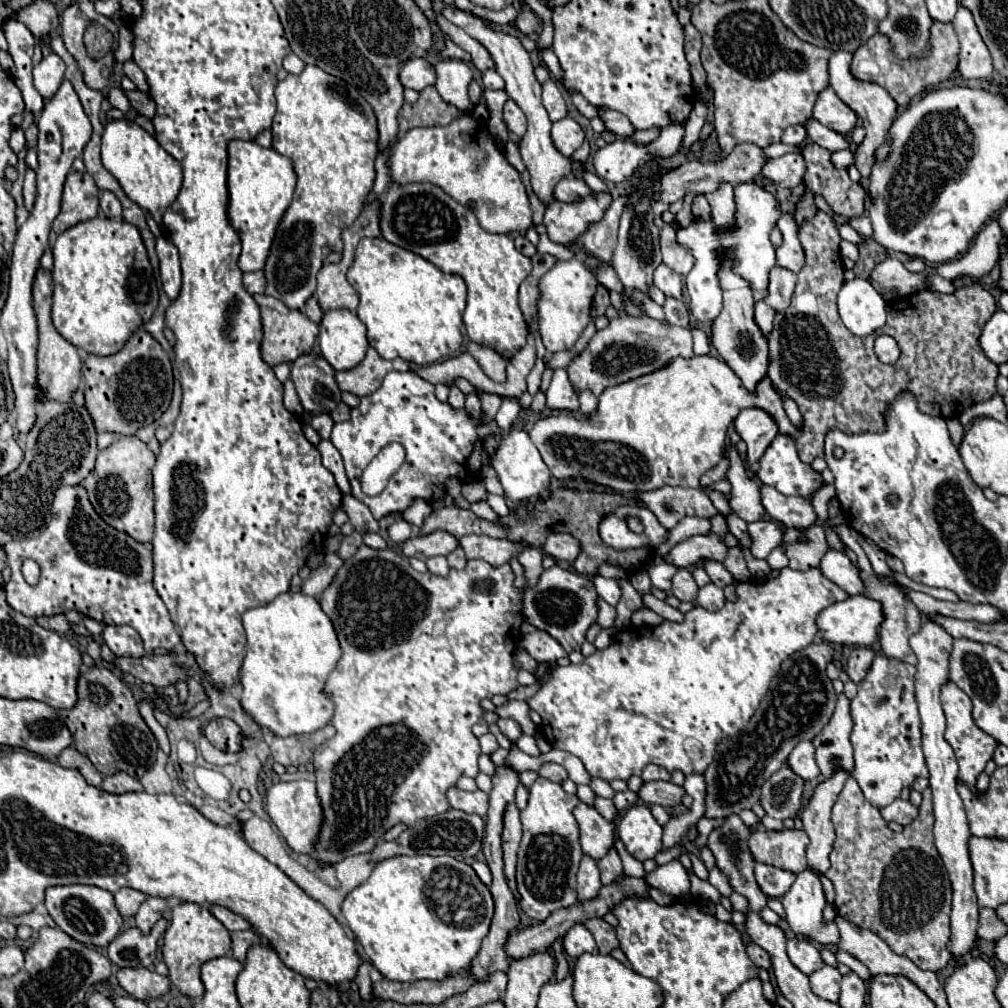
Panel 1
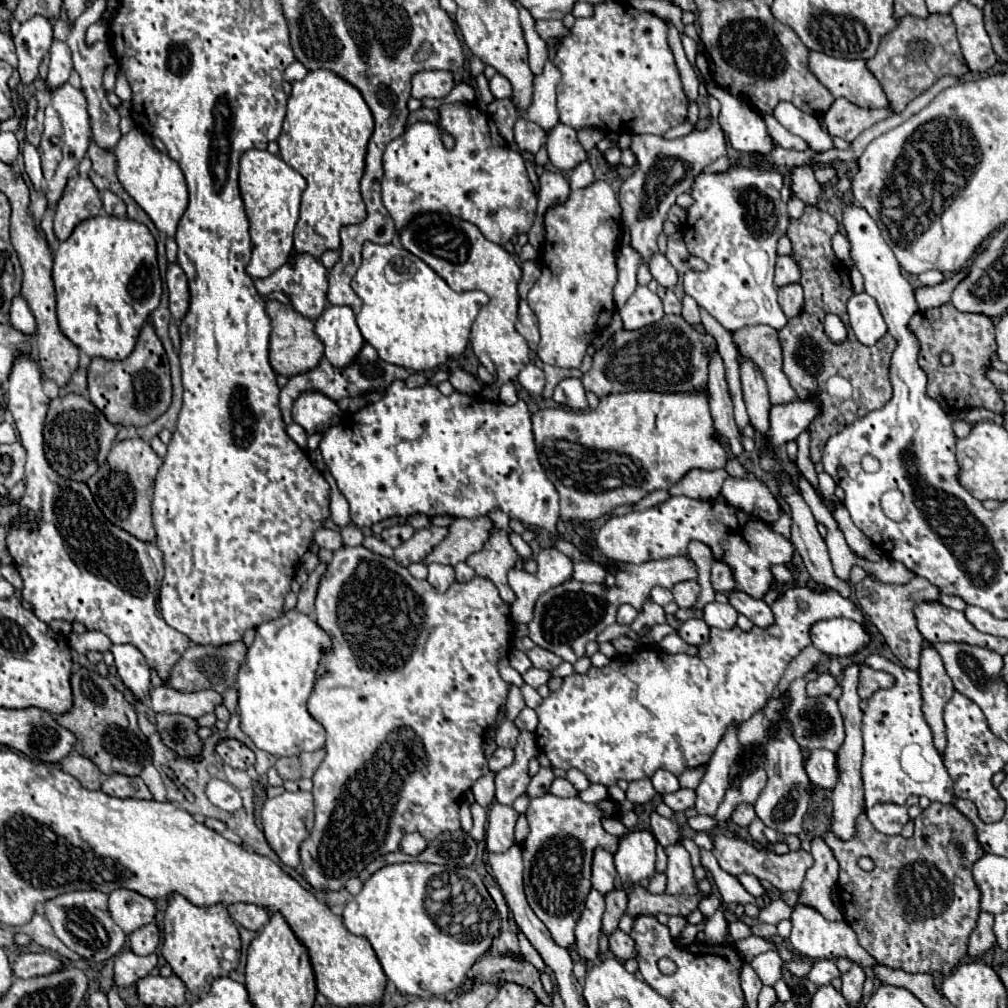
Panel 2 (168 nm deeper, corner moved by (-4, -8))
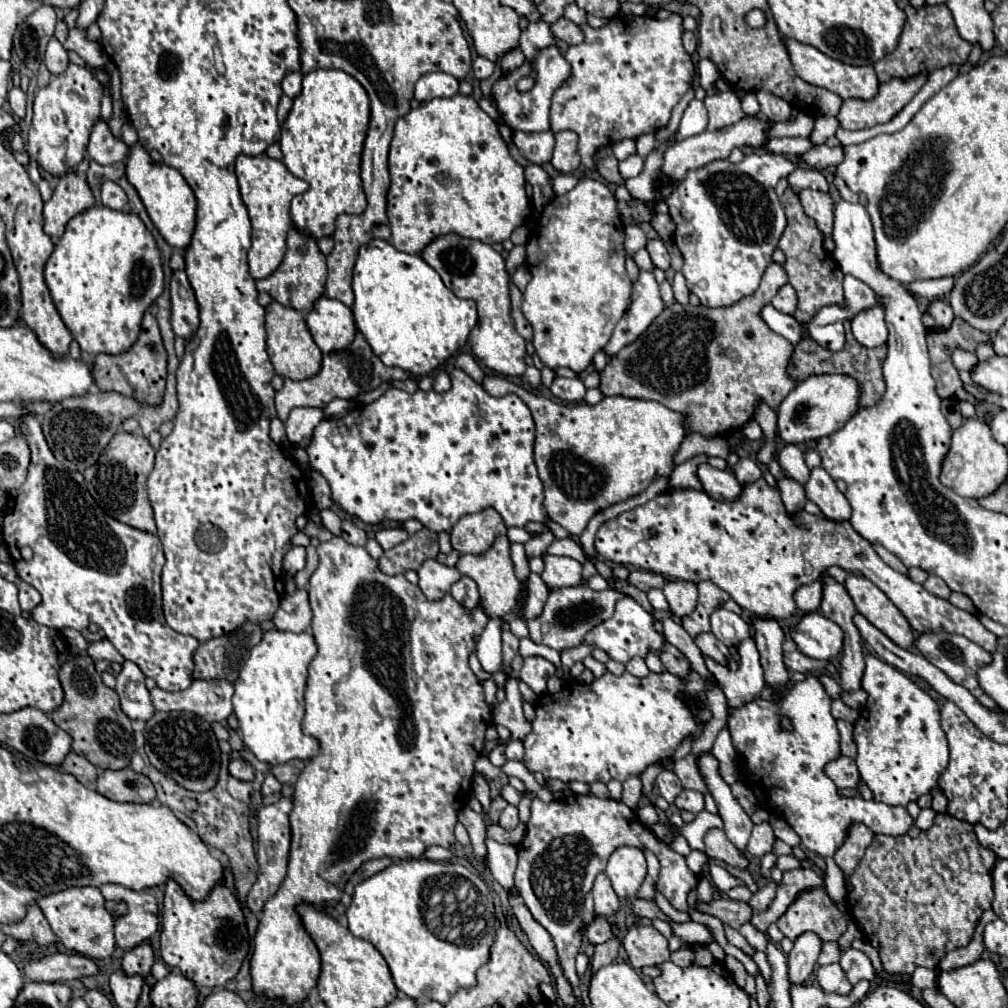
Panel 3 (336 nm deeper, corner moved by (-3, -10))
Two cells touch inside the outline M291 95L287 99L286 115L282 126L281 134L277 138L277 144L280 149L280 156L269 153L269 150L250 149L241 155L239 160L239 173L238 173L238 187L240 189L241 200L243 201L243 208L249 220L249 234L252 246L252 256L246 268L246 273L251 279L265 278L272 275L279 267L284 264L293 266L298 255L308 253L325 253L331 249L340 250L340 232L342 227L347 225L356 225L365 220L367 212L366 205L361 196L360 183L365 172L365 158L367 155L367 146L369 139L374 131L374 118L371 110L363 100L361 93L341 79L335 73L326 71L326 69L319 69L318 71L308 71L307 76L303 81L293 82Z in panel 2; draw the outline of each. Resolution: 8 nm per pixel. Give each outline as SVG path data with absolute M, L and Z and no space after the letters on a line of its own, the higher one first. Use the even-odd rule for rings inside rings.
M319 69L308 71L303 81L293 82L291 95L287 99L286 115L281 134L277 138L280 157L303 175L307 188L300 201L300 215L294 227L292 256L286 264L293 266L298 255L325 253L331 249L340 250L342 227L356 225L365 220L366 205L361 196L360 183L365 172L365 158L369 139L374 131L374 118L361 93L335 73Z
M250 149L239 160L238 187L249 220L252 256L246 268L251 279L272 275L292 256L294 227L299 220L300 201L307 182L303 175L269 150Z

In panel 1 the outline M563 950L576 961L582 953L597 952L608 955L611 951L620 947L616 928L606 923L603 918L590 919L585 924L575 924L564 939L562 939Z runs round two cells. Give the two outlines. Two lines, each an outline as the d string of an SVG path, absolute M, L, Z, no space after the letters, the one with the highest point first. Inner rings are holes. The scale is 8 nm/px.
M603 918L590 919L585 927L591 931L598 945L598 952L603 955L611 954L611 951L620 947L619 938L616 935L616 928L606 923Z
M575 924L564 939L562 939L563 950L565 953L576 961L582 953L594 953L598 952L598 945L591 934L591 931L585 927L584 924Z

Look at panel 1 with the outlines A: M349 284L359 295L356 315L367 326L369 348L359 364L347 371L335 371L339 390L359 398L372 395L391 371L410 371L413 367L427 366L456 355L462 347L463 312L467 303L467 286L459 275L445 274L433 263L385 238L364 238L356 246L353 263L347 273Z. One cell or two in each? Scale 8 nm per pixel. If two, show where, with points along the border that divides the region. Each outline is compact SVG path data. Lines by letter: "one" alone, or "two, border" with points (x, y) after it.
A: two, border (369, 346), (372, 346), (384, 358), (404, 358), (411, 366)

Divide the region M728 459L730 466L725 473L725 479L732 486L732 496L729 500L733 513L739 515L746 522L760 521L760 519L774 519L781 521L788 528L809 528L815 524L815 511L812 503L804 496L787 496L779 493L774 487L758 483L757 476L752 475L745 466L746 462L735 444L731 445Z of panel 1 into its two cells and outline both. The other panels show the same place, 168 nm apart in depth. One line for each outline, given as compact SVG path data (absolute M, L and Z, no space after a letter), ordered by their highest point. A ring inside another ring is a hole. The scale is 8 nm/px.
M735 444L731 445L728 459L730 466L725 473L725 479L732 486L732 496L729 500L733 513L746 522L771 519L760 503L760 486L757 476L752 475L745 466L746 462Z
M758 483L760 503L772 519L781 521L788 528L809 528L815 524L812 503L804 496L787 496L774 487Z

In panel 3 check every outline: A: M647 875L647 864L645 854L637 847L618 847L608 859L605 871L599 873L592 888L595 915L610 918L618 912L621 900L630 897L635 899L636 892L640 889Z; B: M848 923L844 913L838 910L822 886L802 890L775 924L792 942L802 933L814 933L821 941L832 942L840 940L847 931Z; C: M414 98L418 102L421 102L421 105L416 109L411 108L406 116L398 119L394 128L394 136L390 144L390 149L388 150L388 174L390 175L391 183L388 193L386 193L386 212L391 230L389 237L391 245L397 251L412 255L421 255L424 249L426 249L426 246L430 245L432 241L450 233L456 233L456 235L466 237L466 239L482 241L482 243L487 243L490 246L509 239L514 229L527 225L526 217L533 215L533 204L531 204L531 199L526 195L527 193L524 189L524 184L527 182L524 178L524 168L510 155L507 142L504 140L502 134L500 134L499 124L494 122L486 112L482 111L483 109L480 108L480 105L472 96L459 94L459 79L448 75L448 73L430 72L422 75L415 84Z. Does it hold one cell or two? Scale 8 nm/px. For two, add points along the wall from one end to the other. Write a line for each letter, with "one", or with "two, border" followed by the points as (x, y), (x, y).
A: two, border (603, 871), (611, 888), (620, 900)
B: one
C: two, border (458, 94), (432, 98), (421, 103)

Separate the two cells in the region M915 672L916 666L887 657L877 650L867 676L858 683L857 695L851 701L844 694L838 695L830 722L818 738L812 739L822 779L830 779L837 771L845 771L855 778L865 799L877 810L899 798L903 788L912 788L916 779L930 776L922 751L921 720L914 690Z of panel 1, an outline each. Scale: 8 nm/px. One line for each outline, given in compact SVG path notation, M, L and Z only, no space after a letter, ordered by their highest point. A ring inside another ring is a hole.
M877 650L873 659L873 664L867 672L867 676L865 676L865 679L863 679L863 681L860 681L858 683L859 690L857 692L857 695L851 700L851 714L854 720L854 727L850 736L850 741L854 750L854 770L852 771L852 773L850 773L850 776L853 776L853 778L855 778L857 784L859 784L860 790L865 796L865 799L869 801L869 803L871 803L873 807L876 807L877 810L881 807L885 807L885 805L888 805L892 801L895 801L895 799L899 798L899 795L901 795L901 790L903 788L912 788L913 782L915 782L916 779L928 778L930 776L922 751L921 720L914 690L915 672L916 666L905 662L900 662L899 660L894 659L892 657L887 657L887 655Z
M840 694L830 722L818 738L812 739L822 779L830 779L837 771L845 771L850 775L854 770L854 750L850 741L853 727L851 701Z

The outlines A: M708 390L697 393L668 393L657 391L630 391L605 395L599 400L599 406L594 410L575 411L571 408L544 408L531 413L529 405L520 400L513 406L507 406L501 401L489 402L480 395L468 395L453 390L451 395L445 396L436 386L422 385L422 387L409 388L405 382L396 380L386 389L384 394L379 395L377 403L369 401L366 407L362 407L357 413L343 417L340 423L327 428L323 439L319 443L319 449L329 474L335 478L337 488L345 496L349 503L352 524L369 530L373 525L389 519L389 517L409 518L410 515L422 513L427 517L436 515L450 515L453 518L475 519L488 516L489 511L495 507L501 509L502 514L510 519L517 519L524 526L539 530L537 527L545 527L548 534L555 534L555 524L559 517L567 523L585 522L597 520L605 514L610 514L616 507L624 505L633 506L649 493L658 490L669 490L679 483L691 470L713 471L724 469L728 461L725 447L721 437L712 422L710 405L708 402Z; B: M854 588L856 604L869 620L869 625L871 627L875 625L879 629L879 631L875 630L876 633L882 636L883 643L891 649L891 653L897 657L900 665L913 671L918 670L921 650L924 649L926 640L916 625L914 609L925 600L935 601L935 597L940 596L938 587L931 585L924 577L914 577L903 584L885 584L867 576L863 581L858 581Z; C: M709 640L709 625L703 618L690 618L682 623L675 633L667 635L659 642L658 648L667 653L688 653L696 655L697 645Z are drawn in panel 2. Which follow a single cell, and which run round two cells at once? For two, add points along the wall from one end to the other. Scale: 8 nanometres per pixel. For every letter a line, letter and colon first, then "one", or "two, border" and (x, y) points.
A: two, border (531, 413), (531, 429), (538, 460), (558, 495), (560, 516)
B: one
C: two, border (677, 631), (684, 640), (696, 646)

